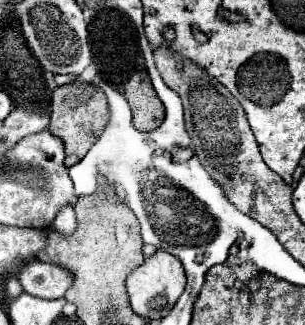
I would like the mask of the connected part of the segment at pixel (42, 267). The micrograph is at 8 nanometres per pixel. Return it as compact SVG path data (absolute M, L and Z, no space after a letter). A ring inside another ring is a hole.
M31 260L23 266L19 282L25 292L39 298L63 298L73 284L73 274L57 264Z

